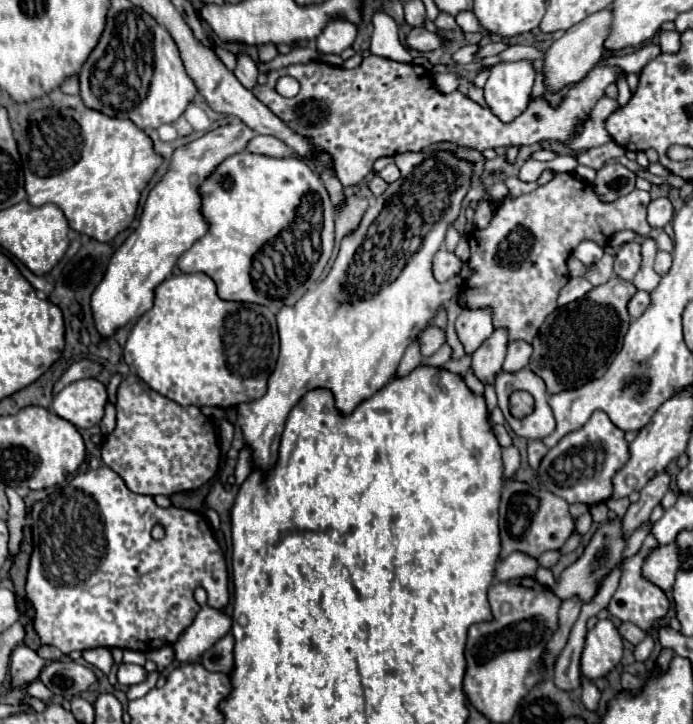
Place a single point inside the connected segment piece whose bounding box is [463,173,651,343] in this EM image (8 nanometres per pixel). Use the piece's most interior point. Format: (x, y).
(517, 262)

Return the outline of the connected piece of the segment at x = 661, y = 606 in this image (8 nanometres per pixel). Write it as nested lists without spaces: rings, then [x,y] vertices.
[[[647,535],[647,539],[645,539],[641,551],[639,551],[633,559],[629,559],[629,561],[623,563],[621,583],[619,583],[619,587],[617,587],[617,591],[615,591],[615,595],[613,595],[613,599],[611,599],[611,603],[609,603],[609,607],[607,607],[611,615],[619,617],[621,621],[631,621],[631,623],[635,623],[637,627],[641,627],[643,631],[651,631],[653,623],[655,623],[659,617],[663,617],[663,615],[667,613],[667,609],[671,607],[671,601],[667,599],[667,595],[665,595],[663,591],[659,591],[659,587],[655,587],[653,583],[647,583],[647,579],[643,579],[643,575],[639,575],[641,563],[643,563],[643,555],[647,555],[647,551],[651,551],[651,549],[655,549],[655,547],[657,547],[655,539],[651,539],[651,535]]]

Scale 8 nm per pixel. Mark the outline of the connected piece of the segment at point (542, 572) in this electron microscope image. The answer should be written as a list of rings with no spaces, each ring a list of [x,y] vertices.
[[[539,567],[539,569],[537,569],[535,579],[537,579],[539,583],[543,583],[545,587],[549,587],[549,589],[553,589],[553,587],[557,585],[557,581],[555,581],[555,577],[553,577],[551,569],[545,569],[545,567]]]

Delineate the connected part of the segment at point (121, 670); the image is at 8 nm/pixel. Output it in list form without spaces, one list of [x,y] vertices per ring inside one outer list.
[[[121,663],[117,667],[117,681],[119,685],[135,685],[135,683],[141,683],[145,681],[147,677],[147,671],[141,667],[141,665],[129,665],[129,663]]]

